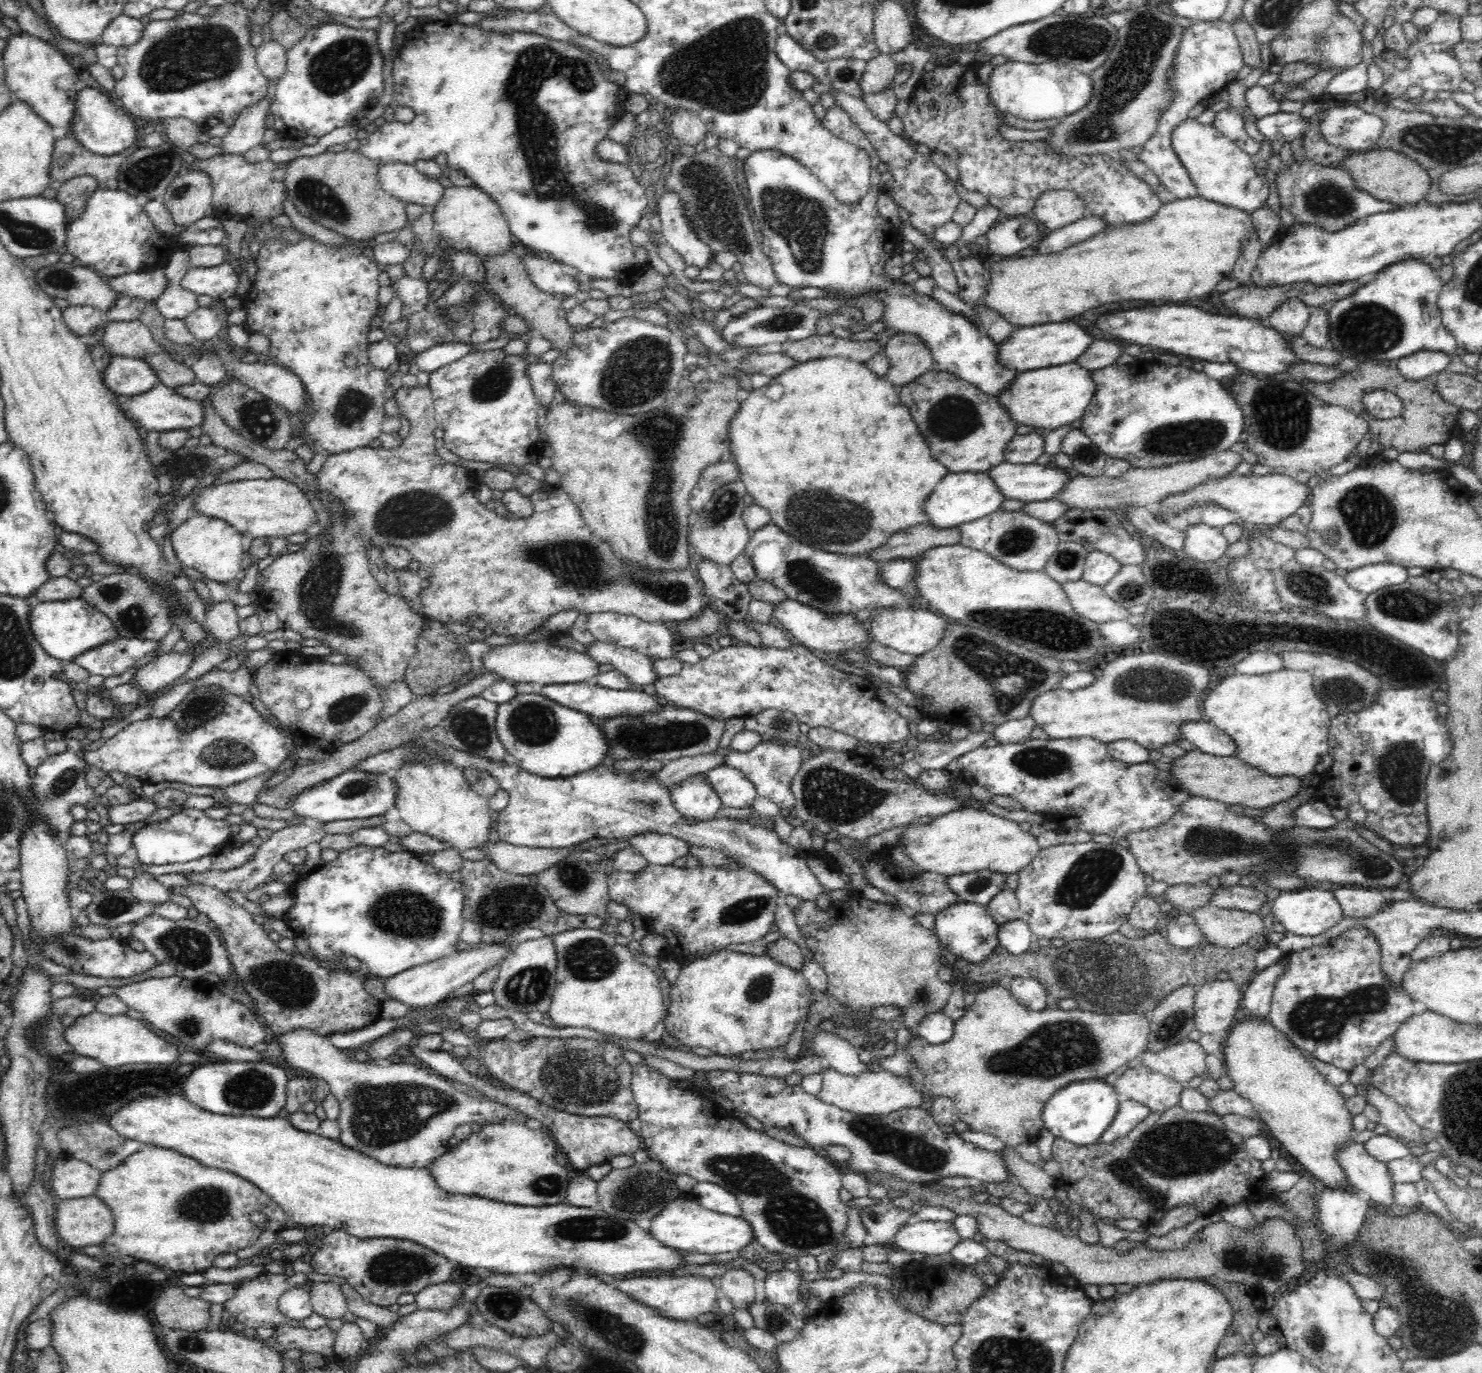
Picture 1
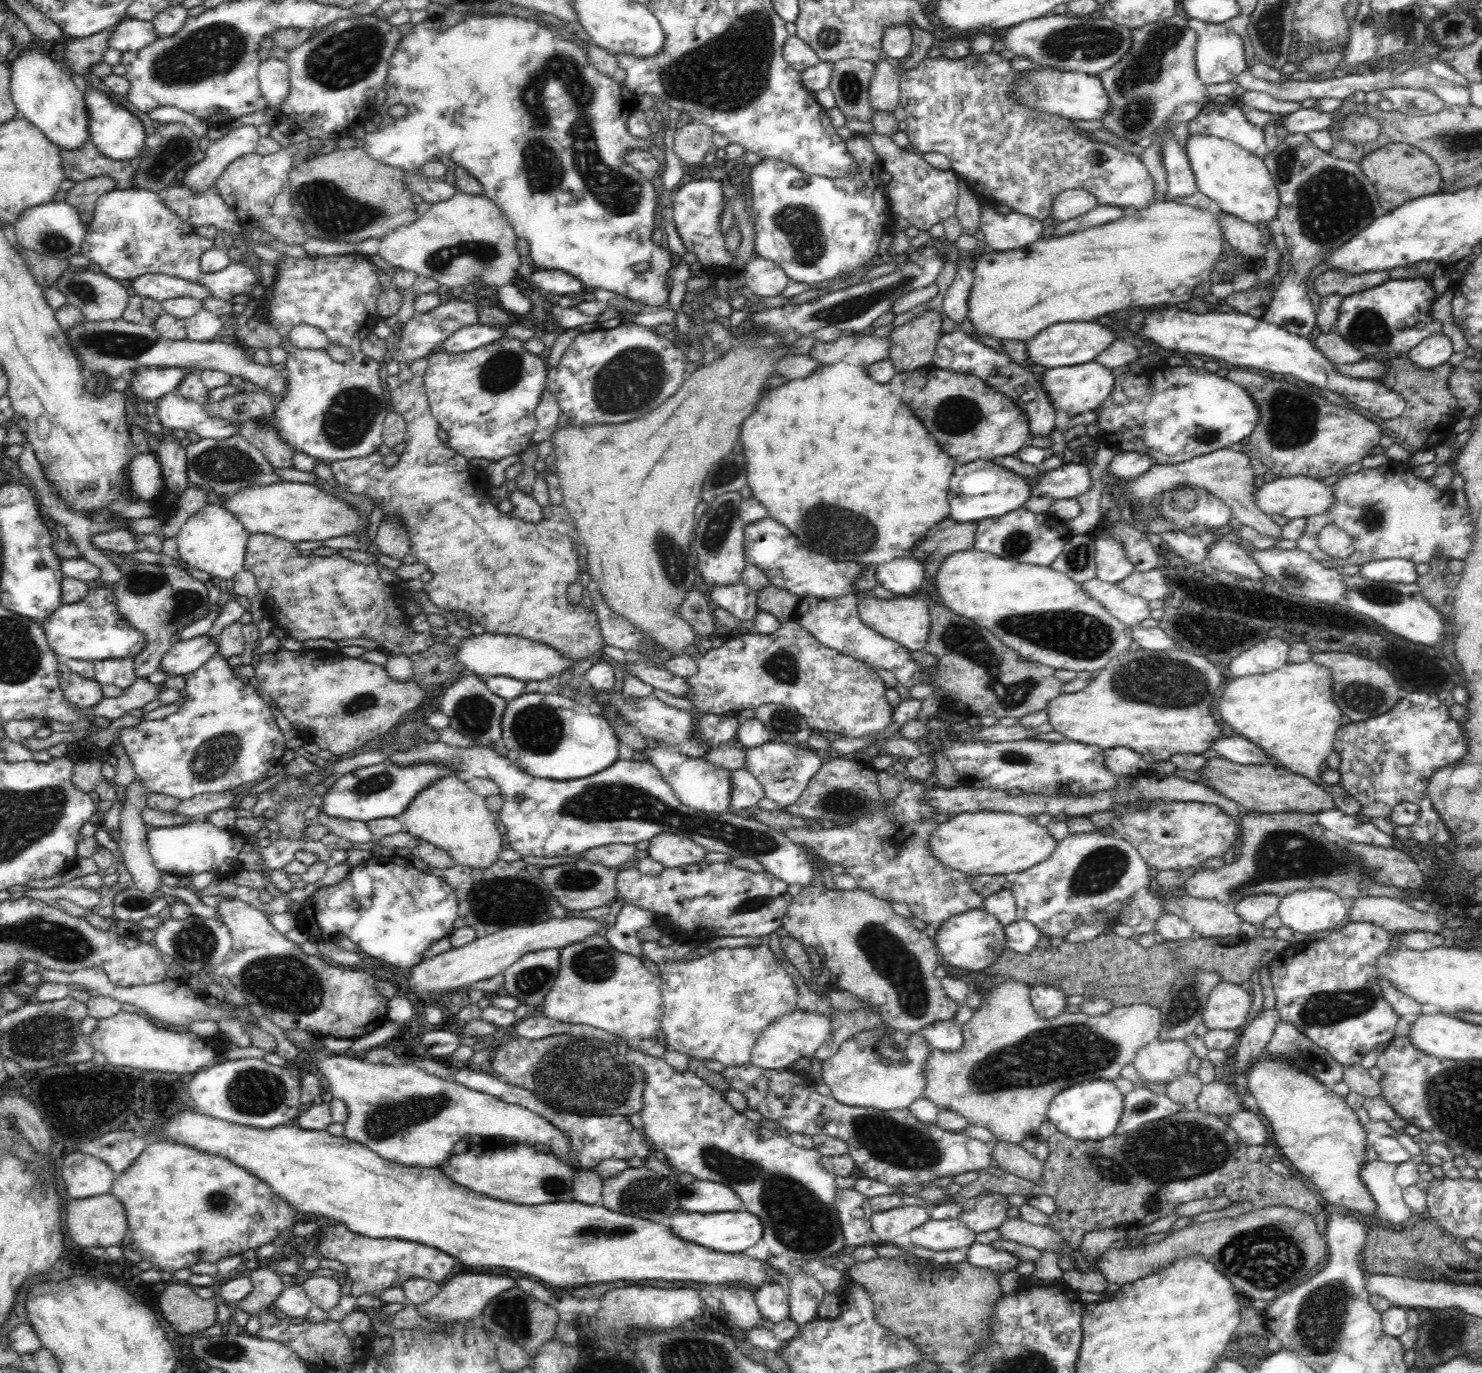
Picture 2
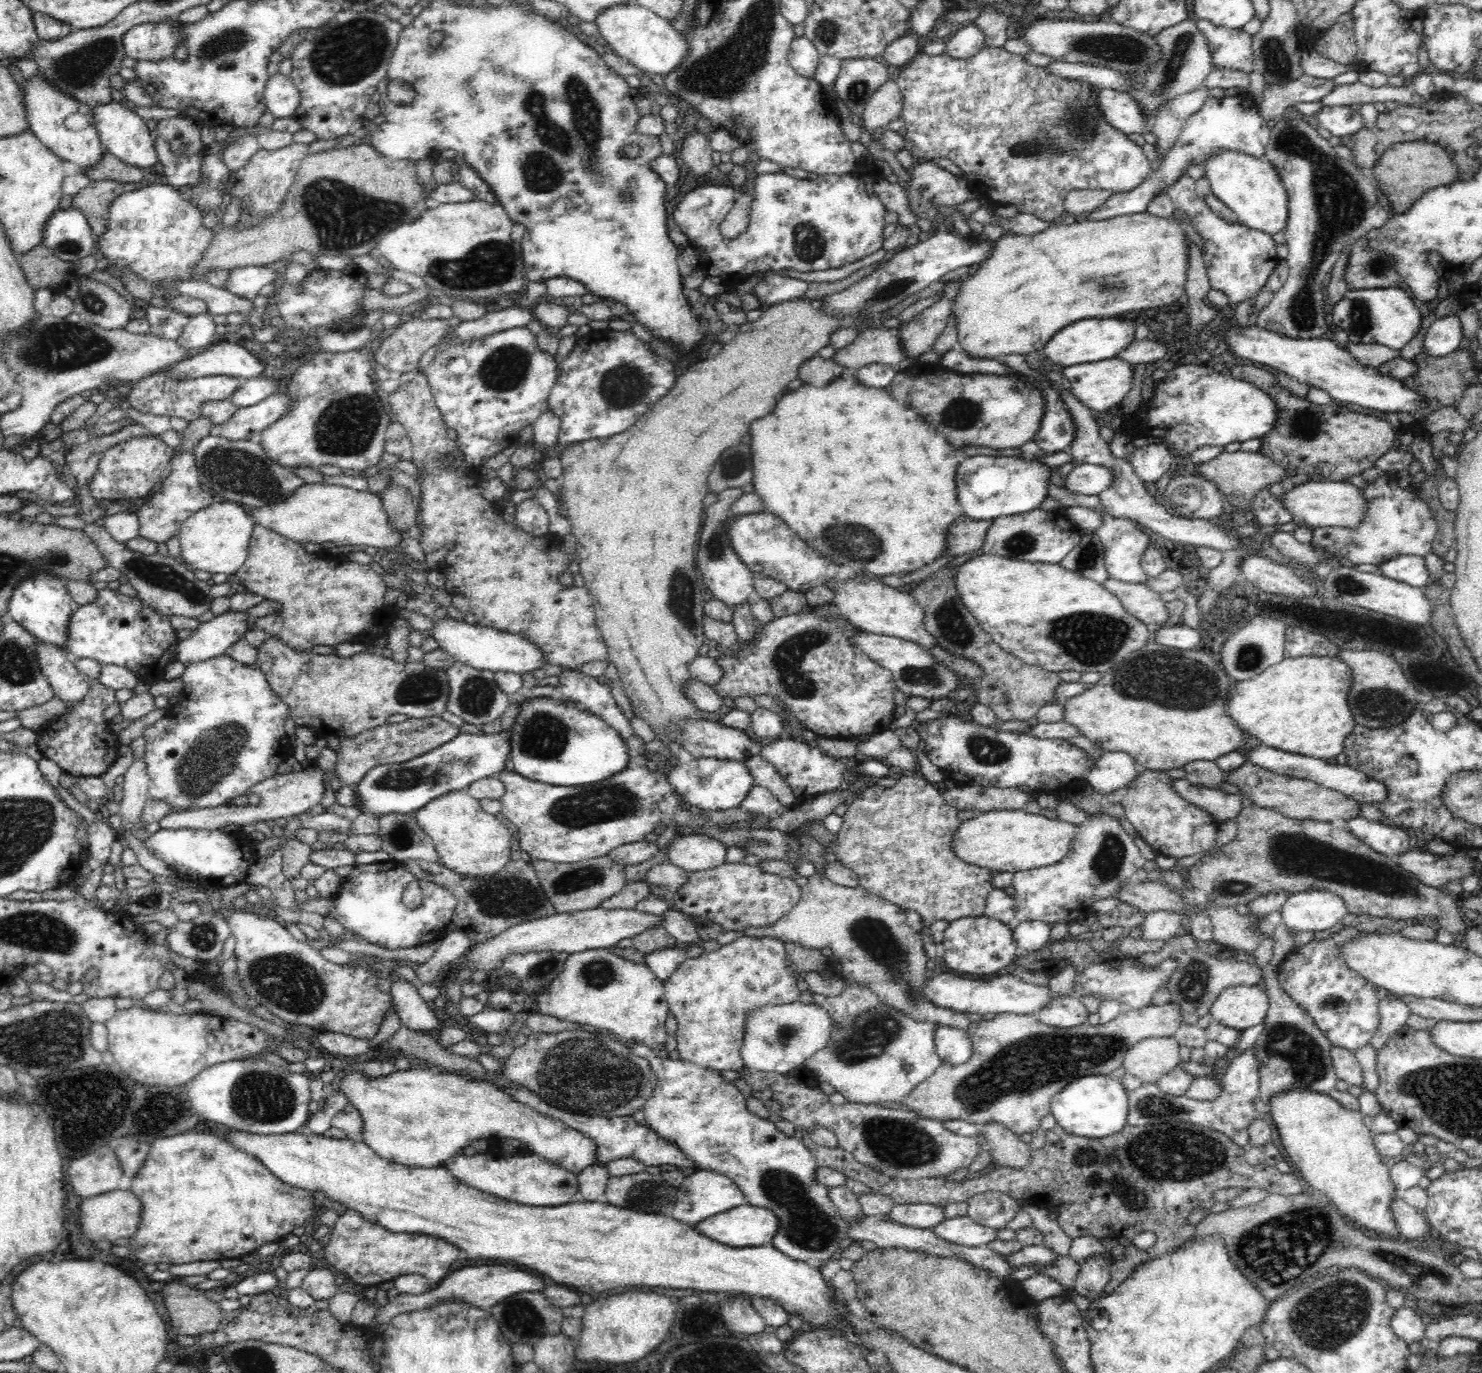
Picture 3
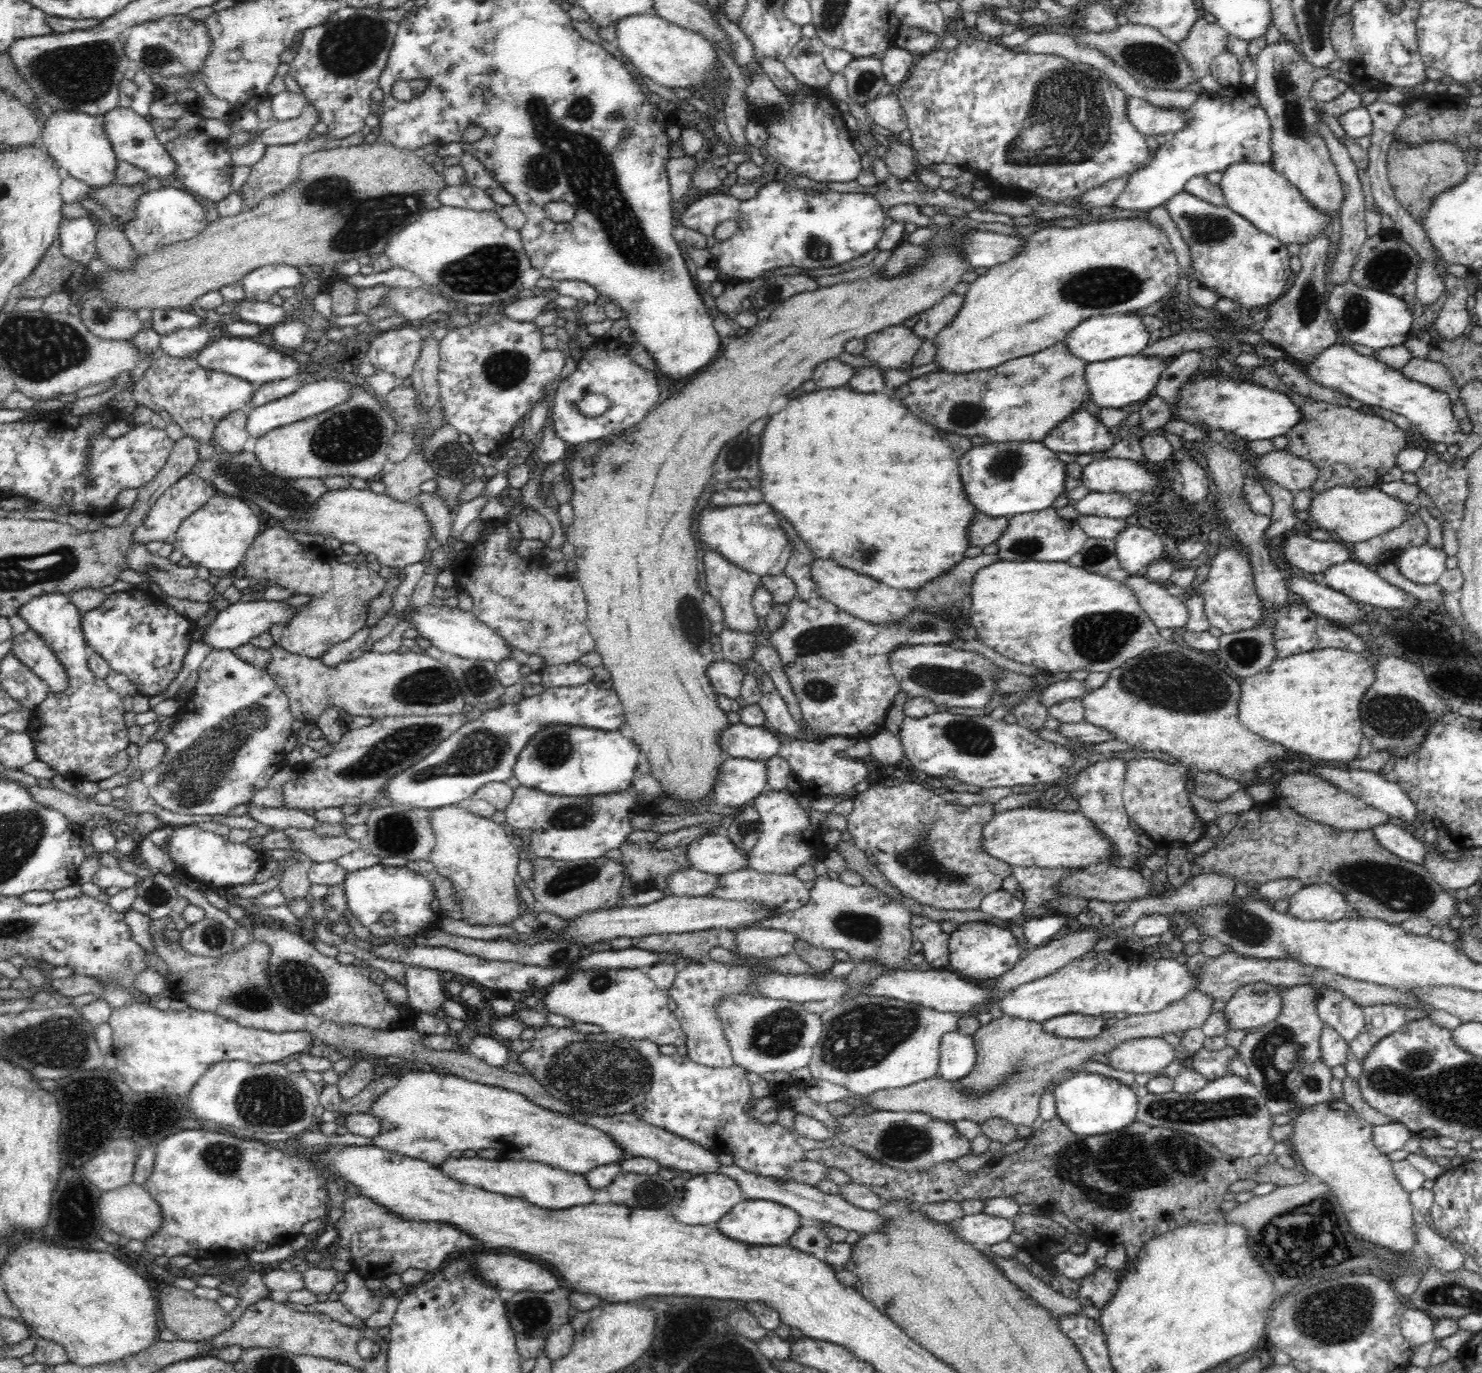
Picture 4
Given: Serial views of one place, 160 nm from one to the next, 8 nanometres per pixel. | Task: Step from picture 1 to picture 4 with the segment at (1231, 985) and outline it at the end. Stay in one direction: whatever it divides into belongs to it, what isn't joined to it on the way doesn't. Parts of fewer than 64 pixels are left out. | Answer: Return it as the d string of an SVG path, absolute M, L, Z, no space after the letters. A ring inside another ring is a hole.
M1255 982L1240 988L1226 1001L1223 1015L1229 1026L1244 1033L1247 1029L1274 1024L1281 1010L1281 987Z

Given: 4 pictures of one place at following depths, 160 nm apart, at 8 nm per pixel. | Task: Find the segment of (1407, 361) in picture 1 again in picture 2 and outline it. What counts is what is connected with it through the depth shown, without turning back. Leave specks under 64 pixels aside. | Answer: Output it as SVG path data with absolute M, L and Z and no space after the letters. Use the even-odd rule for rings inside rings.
M1436 332L1412 348L1407 357L1418 367L1428 367L1430 370L1430 367L1440 366L1452 358L1452 345L1452 340L1446 334Z

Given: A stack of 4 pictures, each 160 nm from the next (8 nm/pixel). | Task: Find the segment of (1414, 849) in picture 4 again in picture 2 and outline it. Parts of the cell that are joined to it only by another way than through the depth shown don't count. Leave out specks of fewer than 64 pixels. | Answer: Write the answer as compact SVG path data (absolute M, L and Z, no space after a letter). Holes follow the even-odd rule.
M1336 808L1315 815L1325 830L1332 830L1352 842L1390 848L1397 839L1394 835L1380 831L1372 822L1358 822L1354 816L1344 814Z

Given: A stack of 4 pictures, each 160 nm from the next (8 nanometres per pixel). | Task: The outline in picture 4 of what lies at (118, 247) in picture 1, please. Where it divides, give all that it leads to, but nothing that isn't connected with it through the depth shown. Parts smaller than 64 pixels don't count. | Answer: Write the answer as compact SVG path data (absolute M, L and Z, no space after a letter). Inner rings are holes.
M170 185L142 194L135 206L135 217L123 224L123 228L137 257L139 253L195 238L208 224L206 211L196 201L194 194Z

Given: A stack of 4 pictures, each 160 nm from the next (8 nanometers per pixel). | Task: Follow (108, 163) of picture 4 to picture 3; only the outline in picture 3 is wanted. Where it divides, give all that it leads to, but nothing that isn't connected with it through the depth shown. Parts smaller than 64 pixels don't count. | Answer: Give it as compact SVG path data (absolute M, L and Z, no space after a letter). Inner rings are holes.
M38 73L26 81L22 87L22 93L24 94L26 112L29 112L30 131L39 141L42 141L44 146L48 147L62 161L74 163L82 173L88 173L89 170L94 170L101 164L106 152L102 147L100 135L94 128L94 110L66 94L59 93L54 85L47 84L46 80L43 80ZM77 112L86 115L89 127L84 128L84 130L69 130L66 127L65 120L70 114Z

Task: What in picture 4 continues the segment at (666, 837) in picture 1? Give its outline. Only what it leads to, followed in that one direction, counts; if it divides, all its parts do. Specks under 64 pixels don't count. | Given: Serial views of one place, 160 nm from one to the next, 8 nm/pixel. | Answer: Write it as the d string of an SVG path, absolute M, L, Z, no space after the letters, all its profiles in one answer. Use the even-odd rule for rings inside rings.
M719 833L696 839L685 848L691 867L708 874L725 875L748 867L749 854Z

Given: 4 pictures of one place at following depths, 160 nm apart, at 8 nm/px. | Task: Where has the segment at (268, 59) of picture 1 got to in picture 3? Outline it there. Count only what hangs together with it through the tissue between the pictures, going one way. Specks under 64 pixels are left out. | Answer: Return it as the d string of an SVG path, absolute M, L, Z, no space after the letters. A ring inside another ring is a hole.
M278 72L268 77L265 88L266 109L275 118L293 117L302 98L291 77Z

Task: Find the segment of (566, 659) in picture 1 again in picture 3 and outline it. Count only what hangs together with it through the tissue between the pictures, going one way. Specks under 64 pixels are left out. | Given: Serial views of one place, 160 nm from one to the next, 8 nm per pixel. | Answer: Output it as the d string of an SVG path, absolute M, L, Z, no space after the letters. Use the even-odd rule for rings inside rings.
M435 618L435 624L432 628L432 637L436 639L439 649L450 654L454 661L466 664L476 670L489 670L490 672L512 672L514 674L526 674L534 672L537 668L542 668L545 662L542 653L530 642L516 634L496 630L493 627L472 626L464 620L458 622L452 618L439 620Z

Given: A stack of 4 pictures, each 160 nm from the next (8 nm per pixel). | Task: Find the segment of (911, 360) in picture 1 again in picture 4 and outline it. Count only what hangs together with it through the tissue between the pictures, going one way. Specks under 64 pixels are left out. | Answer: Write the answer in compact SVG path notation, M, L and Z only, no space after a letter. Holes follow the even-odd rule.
M950 293L932 308L921 312L918 322L911 329L916 331L916 335L920 335L921 338L933 340L940 330L946 328L954 320L964 301L965 295Z

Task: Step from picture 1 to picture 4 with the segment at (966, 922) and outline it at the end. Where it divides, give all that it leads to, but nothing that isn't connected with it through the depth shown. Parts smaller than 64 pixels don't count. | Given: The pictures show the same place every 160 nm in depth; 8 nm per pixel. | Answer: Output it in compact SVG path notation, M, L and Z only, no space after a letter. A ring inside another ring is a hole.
M982 922L959 924L949 934L949 951L950 968L976 980L1001 977L1025 955L1023 947L1010 929Z

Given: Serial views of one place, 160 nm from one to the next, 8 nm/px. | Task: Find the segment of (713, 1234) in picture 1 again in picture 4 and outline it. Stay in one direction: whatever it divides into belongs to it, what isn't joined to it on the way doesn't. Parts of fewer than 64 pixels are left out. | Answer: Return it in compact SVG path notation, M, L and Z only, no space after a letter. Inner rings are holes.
M754 1199L734 1205L720 1220L716 1227L728 1238L737 1239L751 1245L780 1246L786 1244L794 1233L800 1230L804 1218L792 1207L769 1199Z

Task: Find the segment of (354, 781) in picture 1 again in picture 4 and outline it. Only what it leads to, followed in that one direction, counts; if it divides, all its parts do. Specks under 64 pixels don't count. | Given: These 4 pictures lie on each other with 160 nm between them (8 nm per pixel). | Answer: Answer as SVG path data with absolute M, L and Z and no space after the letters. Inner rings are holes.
M588 680L586 684L580 684L580 686L558 686L556 688L544 688L544 691L537 695L533 695L530 697L524 697L524 700L520 702L520 704L503 704L504 708L490 709L490 712L486 712L480 720L474 720L474 722L467 721L463 724L462 727L459 727L454 733L450 734L446 740L443 740L438 744L437 748L433 750L425 759L418 761L416 765L409 766L402 773L398 773L396 777L392 778L388 785L384 788L384 793L388 796L388 800L392 800L394 805L403 805L408 809L437 809L440 807L456 805L460 802L460 800L464 800L467 797L474 796L475 792L483 787L486 783L489 782L498 782L504 783L505 780L508 780L511 776L513 776L513 768L514 763L517 761L517 756L521 753L521 750L525 748L525 744L540 730L544 728L550 728L553 726L567 726L572 728L590 728L590 729L600 729L607 731L615 731L619 730L620 726L624 724L624 715L623 715L623 707L621 706L621 702L618 700L618 695L616 694L614 688L612 689L604 689L598 688L596 683L592 680Z

